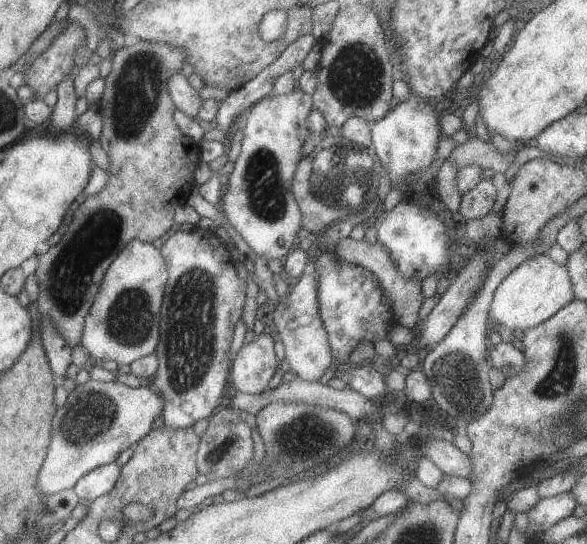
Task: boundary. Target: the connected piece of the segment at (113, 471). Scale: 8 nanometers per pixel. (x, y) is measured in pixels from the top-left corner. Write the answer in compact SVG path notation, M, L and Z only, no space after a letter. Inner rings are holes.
M117 461L101 465L82 476L73 490L77 493L81 502L89 504L113 490L121 471L122 467L117 464Z

